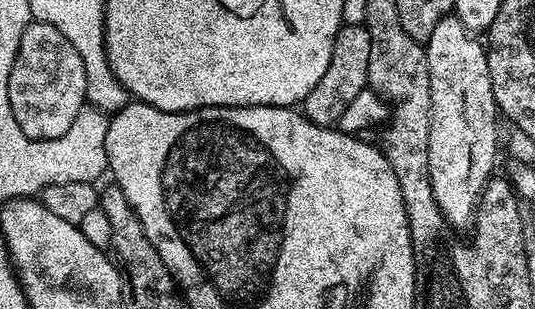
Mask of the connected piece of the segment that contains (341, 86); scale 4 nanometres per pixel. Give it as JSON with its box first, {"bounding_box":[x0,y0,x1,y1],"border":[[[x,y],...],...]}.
{"bounding_box":[301,24,371,126],"border":[[[343,24],[339,28],[337,39],[333,43],[333,55],[329,59],[329,67],[325,70],[325,75],[321,75],[317,87],[313,87],[313,91],[309,91],[309,95],[305,95],[305,99],[301,102],[303,116],[308,117],[314,125],[338,126],[345,107],[348,107],[357,95],[368,88],[370,46],[371,36],[366,24]]]}

